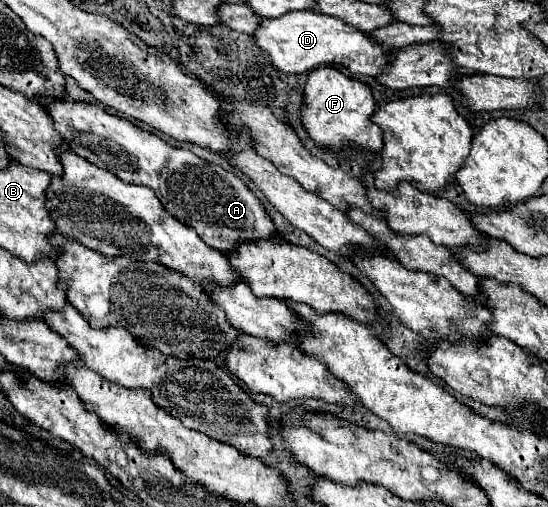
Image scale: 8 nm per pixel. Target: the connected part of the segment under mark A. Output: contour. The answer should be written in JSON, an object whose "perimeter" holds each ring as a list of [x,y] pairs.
{"perimeter":[[[37,98],[37,102],[47,108],[55,120],[55,130],[65,138],[75,154],[97,168],[113,172],[127,184],[153,188],[163,208],[179,222],[191,226],[205,244],[231,254],[241,242],[257,242],[277,234],[263,202],[233,172],[201,160],[191,150],[173,148],[127,118],[107,114],[101,106],[53,98]]]}

